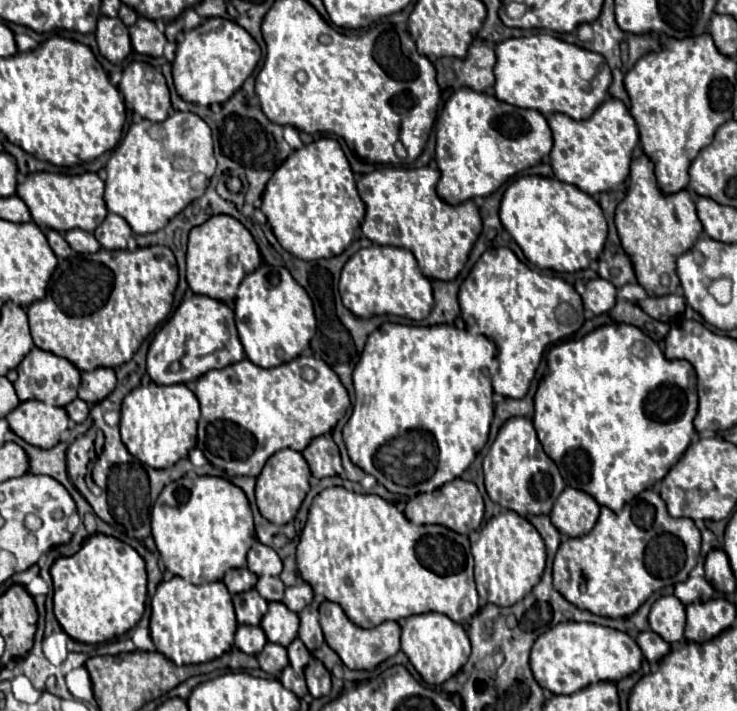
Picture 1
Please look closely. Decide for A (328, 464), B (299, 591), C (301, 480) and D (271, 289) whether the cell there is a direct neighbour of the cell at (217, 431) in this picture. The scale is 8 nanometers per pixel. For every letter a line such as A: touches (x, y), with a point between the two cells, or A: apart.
A: touches (313, 438)
B: apart
C: touches (275, 452)
D: touches (273, 366)

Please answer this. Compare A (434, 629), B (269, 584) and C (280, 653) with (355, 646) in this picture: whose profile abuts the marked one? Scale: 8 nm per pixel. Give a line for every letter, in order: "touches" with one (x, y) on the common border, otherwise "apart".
A: touches (400, 635)
B: apart
C: apart

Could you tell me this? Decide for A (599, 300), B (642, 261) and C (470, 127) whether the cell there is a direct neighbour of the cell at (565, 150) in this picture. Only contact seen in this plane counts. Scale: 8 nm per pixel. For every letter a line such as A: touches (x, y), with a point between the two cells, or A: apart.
A: apart
B: touches (629, 168)
C: touches (552, 134)

